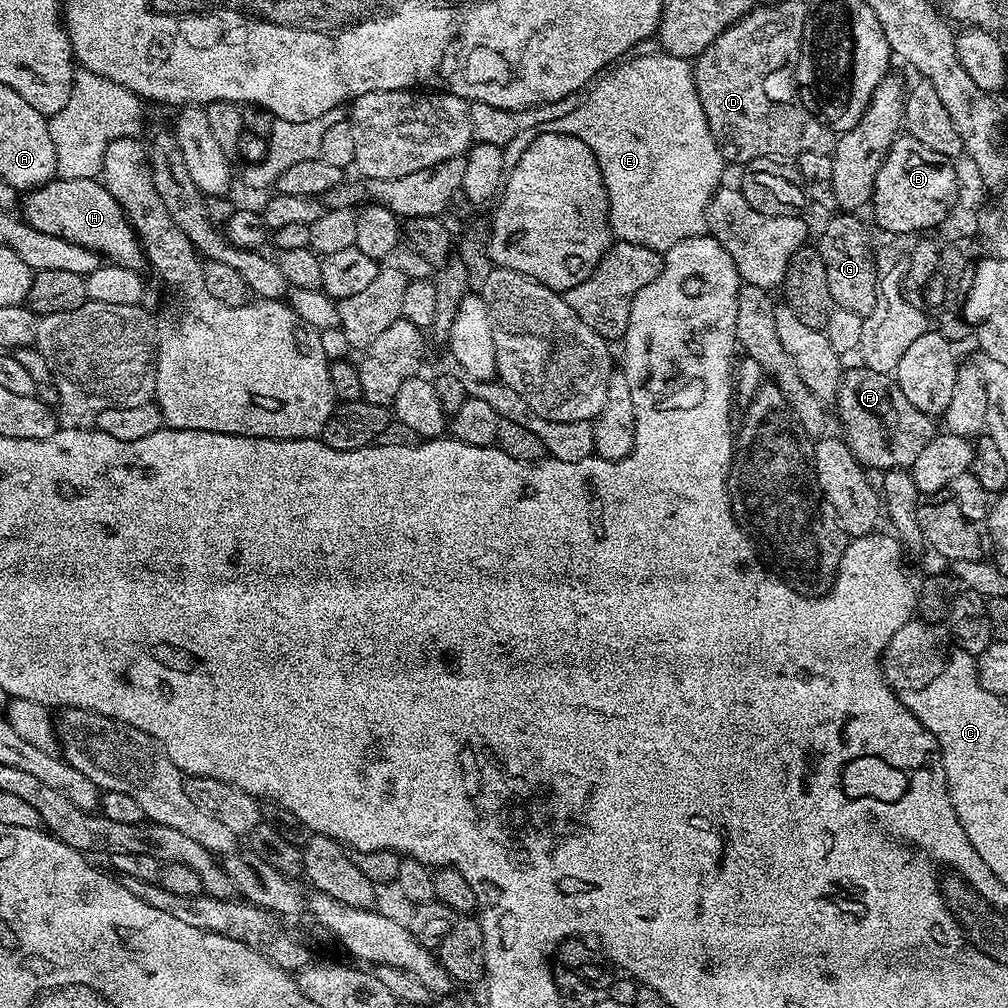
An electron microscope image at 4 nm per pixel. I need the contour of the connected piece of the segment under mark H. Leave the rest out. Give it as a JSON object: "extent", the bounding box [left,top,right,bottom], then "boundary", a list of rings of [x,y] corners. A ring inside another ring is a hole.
{"extent":[22,178,145,270],"boundary":[[[57,178],[41,187],[29,189],[23,195],[22,208],[23,204],[22,218],[36,230],[86,246],[118,266],[137,270],[145,267],[144,250],[127,212],[99,179]]]}

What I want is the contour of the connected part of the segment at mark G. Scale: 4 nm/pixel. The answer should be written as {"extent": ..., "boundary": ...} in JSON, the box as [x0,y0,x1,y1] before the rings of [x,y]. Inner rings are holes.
{"extent":[818,214,878,317],"boundary":[[[836,214],[824,228],[818,247],[822,262],[826,266],[826,282],[830,286],[833,305],[854,310],[854,314],[866,317],[876,305],[878,277],[876,275],[876,253],[868,228],[856,214]]]}

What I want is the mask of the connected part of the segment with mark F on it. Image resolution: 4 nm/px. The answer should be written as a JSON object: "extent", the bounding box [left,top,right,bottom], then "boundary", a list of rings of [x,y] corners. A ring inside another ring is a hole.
{"extent":[834,366,938,470],"boundary":[[[857,366],[843,373],[840,377],[840,389],[834,401],[836,412],[840,415],[840,420],[844,423],[846,439],[850,450],[856,455],[856,459],[864,465],[865,469],[880,468],[887,470],[890,468],[911,469],[912,464],[926,450],[926,446],[938,434],[938,424],[933,417],[922,414],[918,406],[913,406],[906,394],[902,394],[900,387],[896,385],[895,379],[889,373],[875,372],[863,366]]]}

